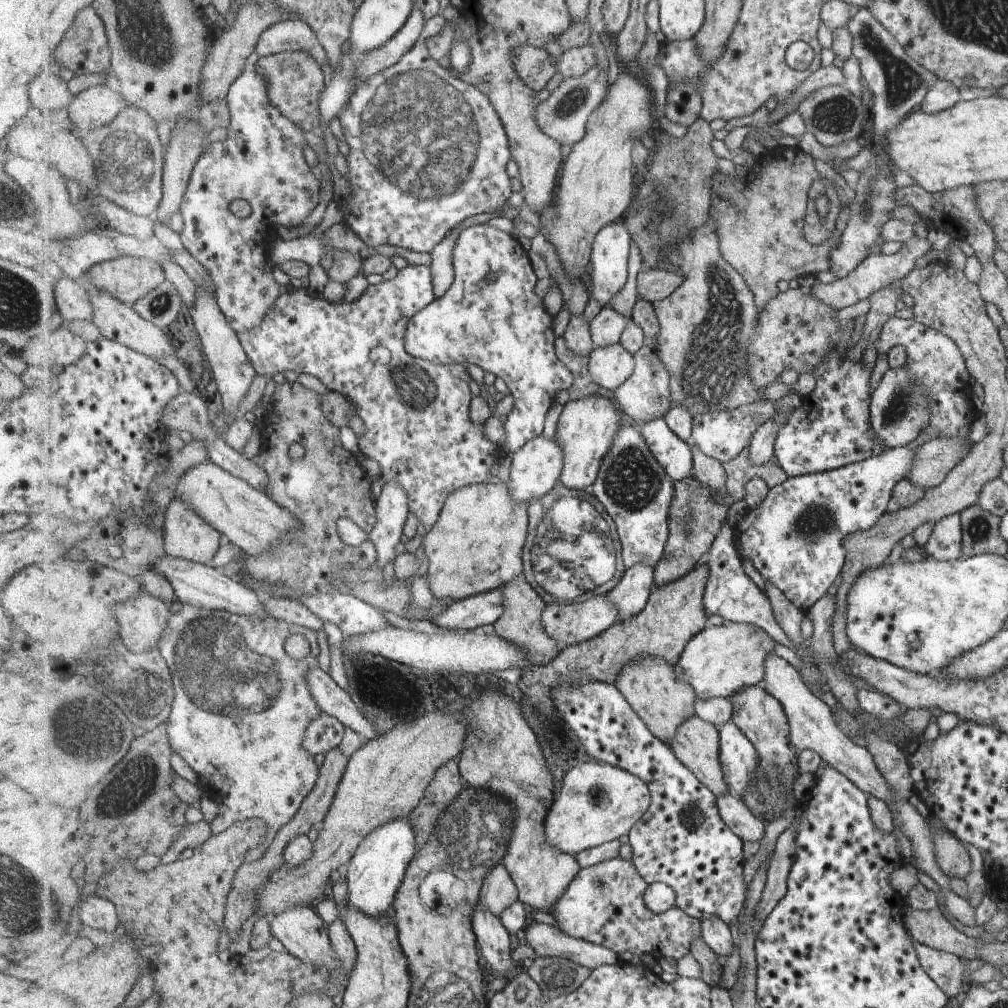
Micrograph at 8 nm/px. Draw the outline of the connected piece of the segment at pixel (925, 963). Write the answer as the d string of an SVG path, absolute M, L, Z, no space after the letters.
M915 941L912 943L915 945L921 968L945 992L947 998L956 997L961 990L961 976L965 972L972 972L974 960L961 961L960 957L953 953L937 951Z

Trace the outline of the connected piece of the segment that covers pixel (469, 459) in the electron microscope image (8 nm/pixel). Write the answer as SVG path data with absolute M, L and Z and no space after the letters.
M408 265L400 269L392 279L383 280L378 285L369 285L369 288L363 293L363 296L352 303L343 302L335 304L325 299L323 294L320 295L302 289L289 290L281 294L276 300L276 303L269 309L268 314L265 315L263 322L259 326L239 333L243 348L247 351L258 374L271 375L276 378L280 378L280 374L282 374L282 372L287 372L287 370L293 370L297 374L311 374L323 382L327 388L333 391L342 392L350 398L351 402L353 402L356 416L359 416L359 418L363 420L363 424L365 424L366 428L362 436L359 436L359 454L365 455L379 463L381 478L385 483L397 481L407 491L410 511L417 518L417 524L421 523L425 530L431 530L431 528L435 526L449 495L463 487L490 483L489 480L493 477L491 476L491 468L495 466L495 462L499 461L499 459L506 457L499 444L493 443L491 440L485 438L485 434L483 434L483 425L478 425L473 422L471 410L472 398L474 395L467 381L467 378L470 377L464 366L460 364L435 364L420 359L419 357L414 357L406 347L406 332L408 331L411 319L416 314L419 314L424 308L427 308L435 299L436 294L434 291L431 268Z

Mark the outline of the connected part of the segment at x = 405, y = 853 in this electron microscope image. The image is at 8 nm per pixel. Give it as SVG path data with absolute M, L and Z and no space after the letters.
M399 818L376 828L348 862L347 884L350 904L372 917L391 916L409 865L418 851L416 830L409 818Z

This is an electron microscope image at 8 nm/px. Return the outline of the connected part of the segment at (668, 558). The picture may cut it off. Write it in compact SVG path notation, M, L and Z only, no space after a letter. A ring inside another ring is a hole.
M695 474L680 481L675 481L676 492L672 500L669 517L670 535L663 558L655 566L654 579L656 586L672 583L683 578L702 563L710 552L719 531L727 520L727 512L732 503L731 496L717 498L717 492L703 484ZM691 484L701 484L691 486Z

